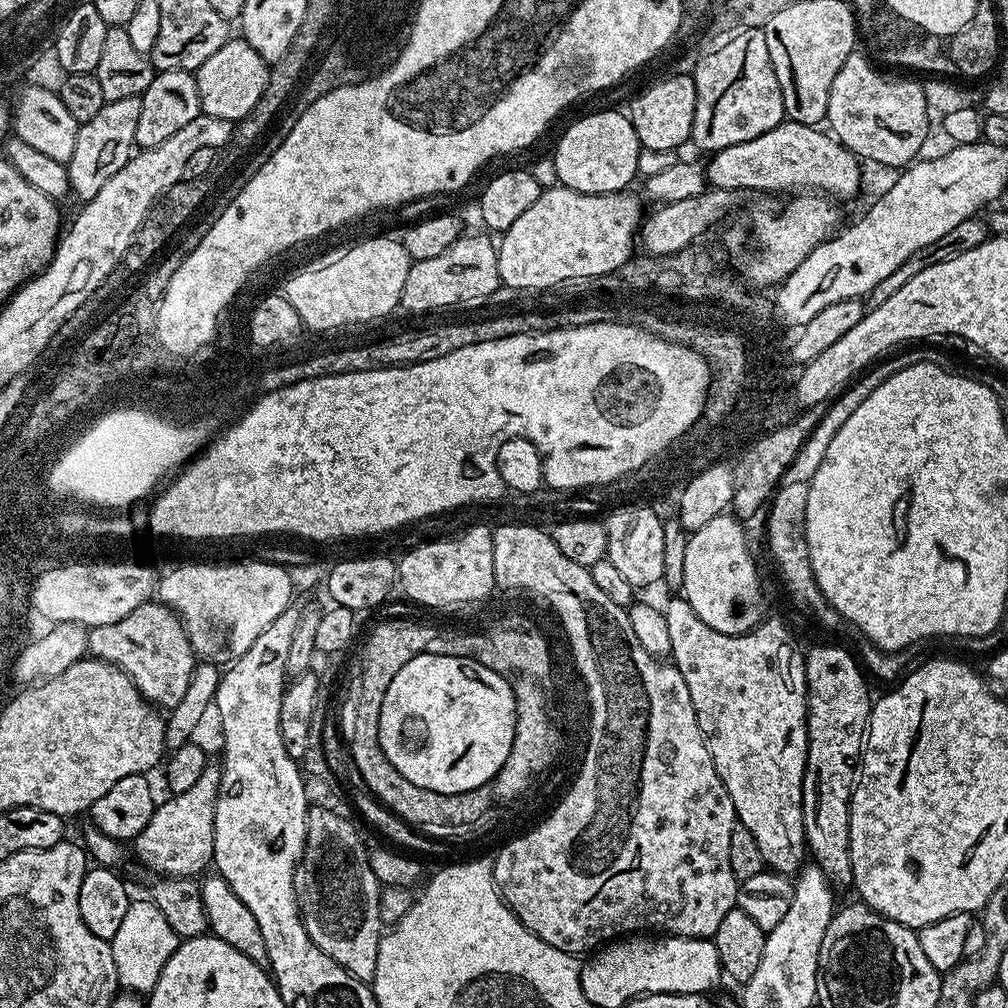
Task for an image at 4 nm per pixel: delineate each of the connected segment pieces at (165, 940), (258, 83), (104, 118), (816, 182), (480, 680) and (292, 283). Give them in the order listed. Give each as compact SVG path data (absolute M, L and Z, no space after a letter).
M133 899L126 910L126 918L122 918L122 926L118 926L118 934L110 941L119 985L134 994L150 994L180 941L181 937L170 930L166 914L162 914L151 899Z
M229 38L222 50L217 50L213 56L206 58L202 66L197 68L194 75L198 86L198 98L200 99L200 111L206 114L214 114L214 118L226 118L238 122L262 98L262 90L266 90L270 66L242 38Z
M140 97L118 98L104 103L102 110L90 118L90 122L79 125L76 129L74 154L67 162L68 182L71 191L76 192L80 202L87 202L126 166L126 162L134 155L136 148L136 131L138 130L138 114L142 114Z
M784 119L778 126L774 126L774 130L766 130L766 134L758 134L758 138L750 138L750 142L742 142L738 146L726 146L722 150L711 153L710 159L712 160L706 164L706 177L707 183L713 188L725 188L731 192L740 192L743 190L748 192L788 192L784 194L800 194L805 190L811 190L816 194L823 194L829 198L837 198L841 196L842 199L848 200L860 188L860 167L862 161L859 156L855 156L845 144L841 144L835 136L829 134L823 127L813 126L810 124L803 124L802 122L794 122L790 119Z
M426 651L411 658L398 674L390 682L386 694L381 696L381 717L378 719L378 742L381 743L382 754L390 760L402 774L402 778L410 779L414 786L423 788L435 788L438 794L459 794L461 789L482 788L491 785L493 780L502 770L510 750L514 746L515 734L515 694L513 692L513 681L503 672L495 672L470 658L458 658L457 656L439 656L436 652Z
M372 236L346 249L337 260L290 277L282 288L282 295L294 310L298 310L298 318L305 329L332 332L347 324L368 324L397 311L402 286L406 286L406 274L413 263L399 239Z

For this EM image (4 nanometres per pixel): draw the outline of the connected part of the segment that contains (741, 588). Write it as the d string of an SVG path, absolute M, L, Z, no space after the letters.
M732 514L710 518L706 526L689 535L682 566L683 599L690 602L694 614L698 614L706 626L731 636L749 632L765 615L764 592L760 589L760 576L743 527Z

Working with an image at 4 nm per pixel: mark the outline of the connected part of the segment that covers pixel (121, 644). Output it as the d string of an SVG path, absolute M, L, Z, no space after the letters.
M149 602L130 610L126 618L110 626L87 629L88 652L95 659L105 660L123 670L134 682L149 704L160 710L170 710L182 702L190 674L196 669L198 657L192 651L180 617L166 604Z

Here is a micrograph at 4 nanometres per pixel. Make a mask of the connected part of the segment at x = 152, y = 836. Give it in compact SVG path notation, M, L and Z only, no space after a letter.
M209 762L206 770L202 770L202 778L190 786L190 790L169 795L166 802L156 805L150 822L146 822L146 830L138 834L134 841L136 856L160 878L196 878L205 871L204 867L212 864L214 850L214 810L216 809L216 791L220 785L221 765Z

